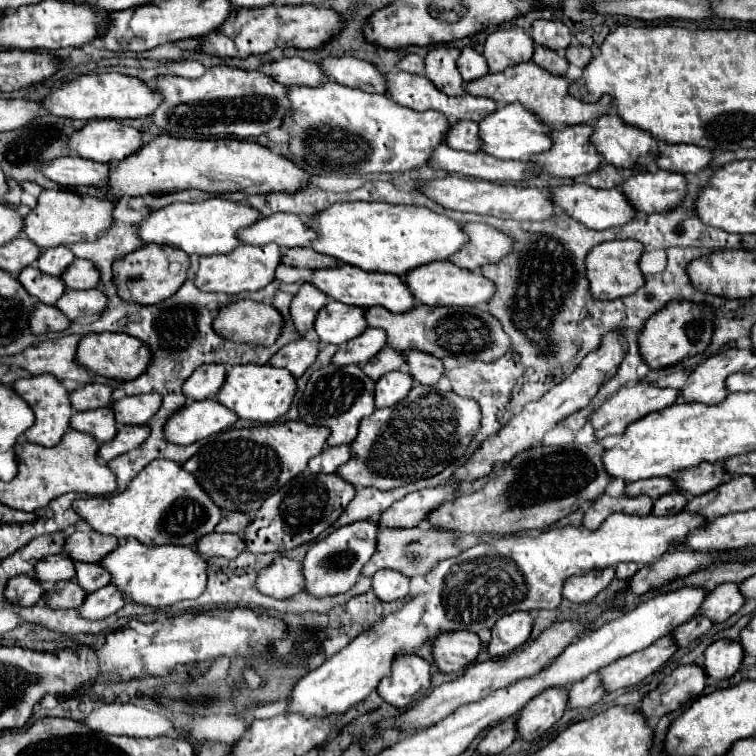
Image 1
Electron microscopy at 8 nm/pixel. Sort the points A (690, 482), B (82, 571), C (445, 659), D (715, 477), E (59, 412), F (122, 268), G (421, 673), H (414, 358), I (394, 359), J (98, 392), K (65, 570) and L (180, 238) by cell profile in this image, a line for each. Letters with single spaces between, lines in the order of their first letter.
A D
B
C
E
F
G
H
I
J
K
L

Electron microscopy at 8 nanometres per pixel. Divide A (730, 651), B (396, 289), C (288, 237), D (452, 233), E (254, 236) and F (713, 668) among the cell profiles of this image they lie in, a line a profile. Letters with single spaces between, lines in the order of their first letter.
A F
B
C E
D

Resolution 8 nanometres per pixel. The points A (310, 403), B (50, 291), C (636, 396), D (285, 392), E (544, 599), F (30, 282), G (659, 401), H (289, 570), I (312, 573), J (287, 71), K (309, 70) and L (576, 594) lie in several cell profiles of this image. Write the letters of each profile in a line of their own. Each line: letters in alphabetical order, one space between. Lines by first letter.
A
B F
C G
D
E
H
I
J K
L

